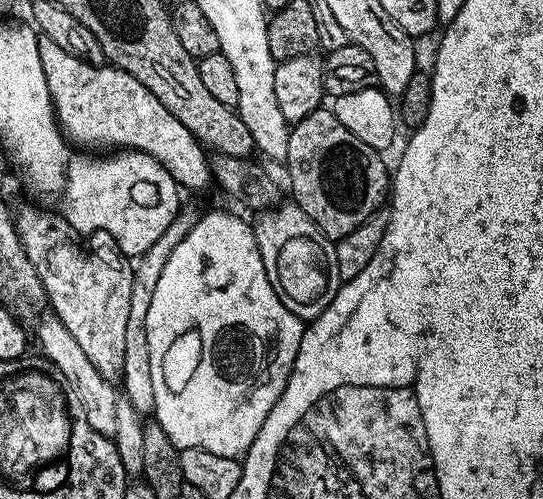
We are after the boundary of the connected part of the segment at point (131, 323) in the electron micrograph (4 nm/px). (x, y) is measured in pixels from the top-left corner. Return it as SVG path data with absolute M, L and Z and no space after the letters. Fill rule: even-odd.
M189 205L182 206L177 212L177 216L167 225L163 237L147 249L147 253L136 256L132 264L133 280L131 281L131 309L127 316L127 333L125 335L123 348L123 369L121 370L121 379L125 383L123 387L124 398L131 401L134 411L138 416L149 417L155 411L155 388L151 385L151 345L147 345L147 309L151 309L151 297L155 294L155 285L159 285L159 277L163 274L163 265L175 253L175 245L191 233L191 229L197 224L199 211Z

